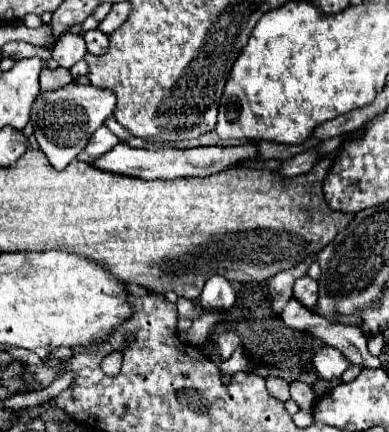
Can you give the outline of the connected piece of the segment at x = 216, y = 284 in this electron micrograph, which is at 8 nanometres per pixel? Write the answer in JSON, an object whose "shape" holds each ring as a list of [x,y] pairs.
{"shape":[[[211,276],[205,282],[205,288],[201,292],[201,298],[205,310],[223,310],[229,304],[225,304],[225,300],[235,300],[235,290],[231,286],[229,280],[225,280],[225,276]]]}

